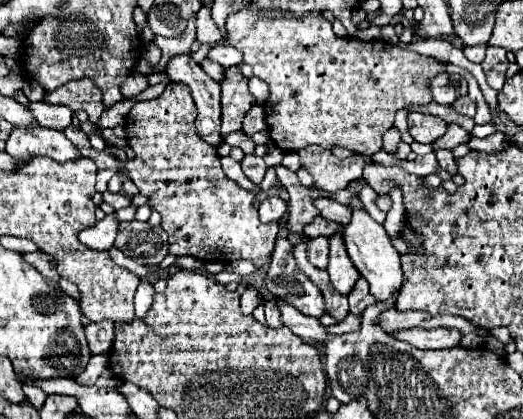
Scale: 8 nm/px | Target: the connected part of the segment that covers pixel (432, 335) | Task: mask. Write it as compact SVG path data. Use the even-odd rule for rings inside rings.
M409 328L409 330L397 330L391 336L409 342L415 348L429 348L429 350L453 348L453 346L459 346L459 340L461 340L461 332L447 330L447 328L435 328L435 330Z

